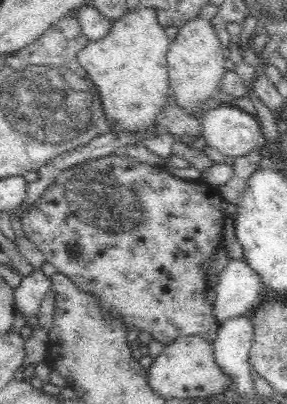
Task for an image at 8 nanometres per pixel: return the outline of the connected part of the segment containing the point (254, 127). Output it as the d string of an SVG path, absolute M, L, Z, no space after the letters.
M221 100L215 109L204 112L199 120L207 145L222 155L242 157L264 143L258 118L228 101Z

